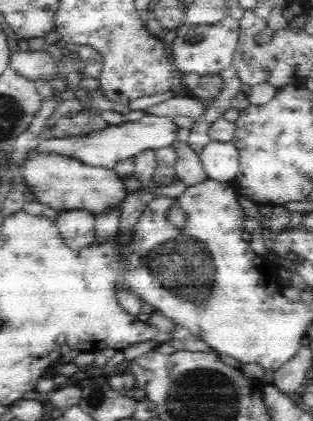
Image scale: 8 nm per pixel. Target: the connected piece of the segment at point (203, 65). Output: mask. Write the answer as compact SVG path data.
M231 16L221 18L215 24L207 24L207 26L191 26L185 24L177 28L177 36L173 40L173 66L175 70L183 72L183 74L199 74L201 78L205 76L221 76L223 70L231 68L231 58L235 56L235 48L237 48L237 40L239 40L239 22Z

